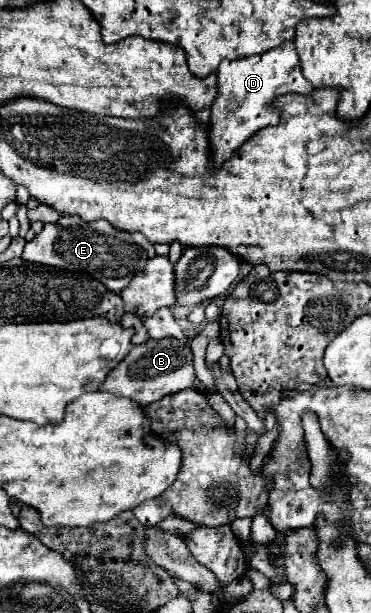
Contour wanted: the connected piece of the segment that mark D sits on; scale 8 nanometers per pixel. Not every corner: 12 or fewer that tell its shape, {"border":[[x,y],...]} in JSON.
{"border":[[293,43],[223,61],[211,161],[277,125],[273,101],[311,93]]}

